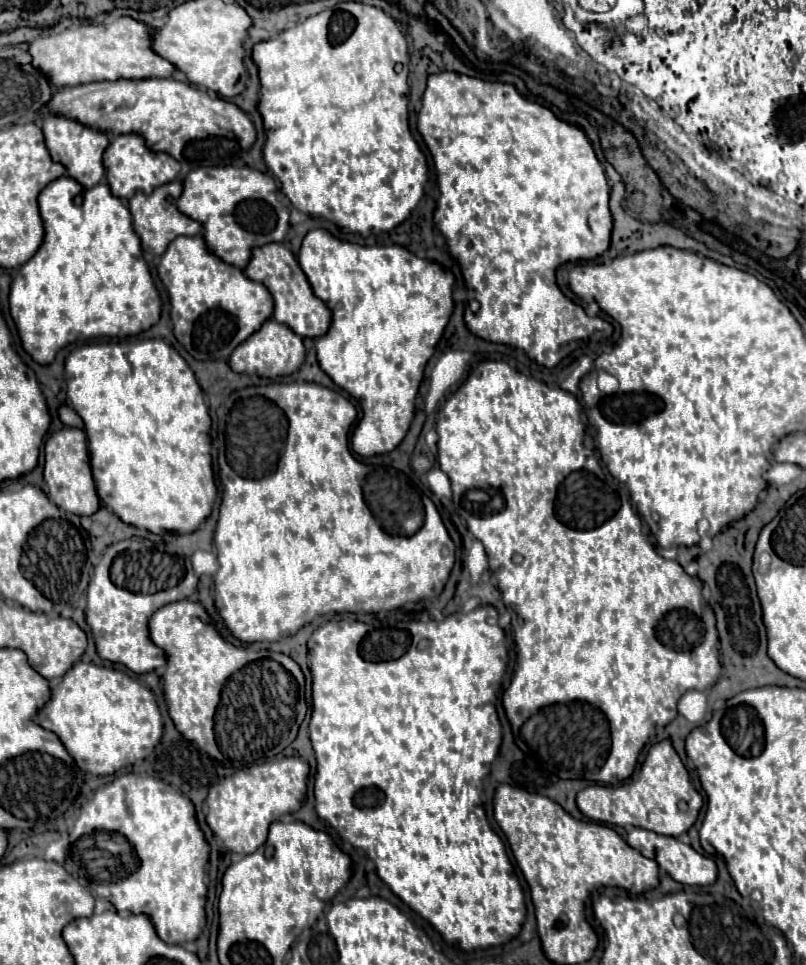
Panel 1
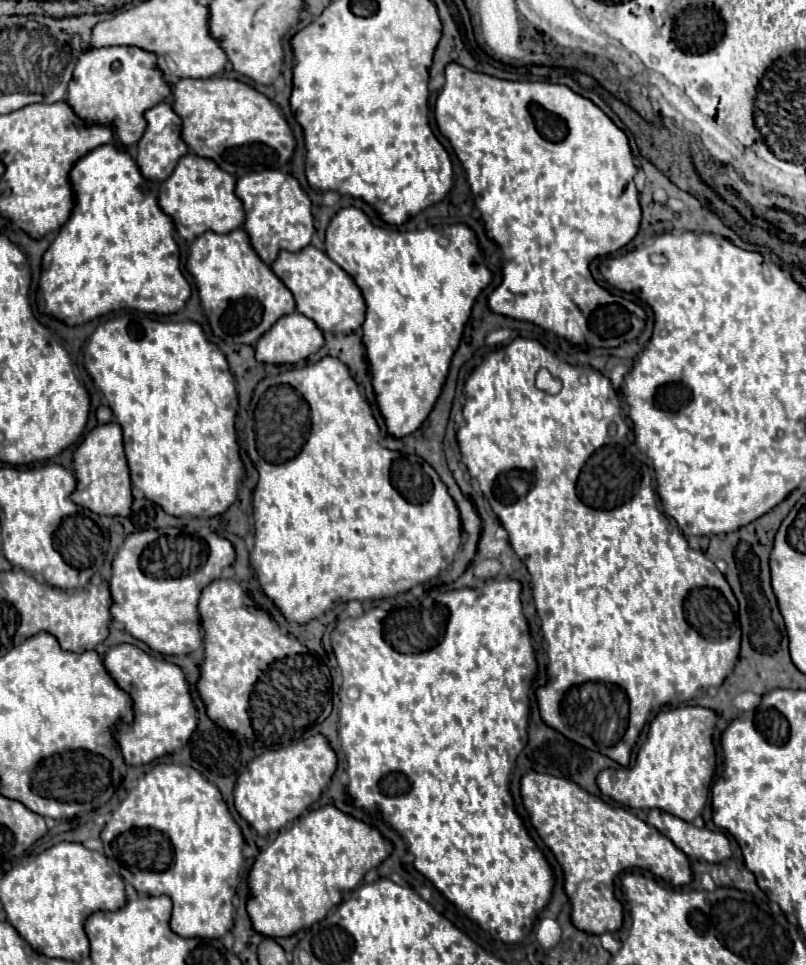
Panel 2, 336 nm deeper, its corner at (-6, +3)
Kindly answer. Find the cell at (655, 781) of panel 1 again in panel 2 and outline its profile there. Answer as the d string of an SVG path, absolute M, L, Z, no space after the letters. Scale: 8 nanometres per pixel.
M683 706L659 712L651 726L645 744L637 754L637 762L629 768L607 768L597 776L599 790L627 808L659 808L685 822L693 822L709 794L715 774L713 734L719 712L703 706Z

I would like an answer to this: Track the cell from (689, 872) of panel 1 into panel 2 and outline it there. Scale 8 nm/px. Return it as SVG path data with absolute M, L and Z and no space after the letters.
M653 808L649 812L647 822L655 826L661 834L671 838L673 844L691 858L719 864L731 856L729 838L723 832L711 832L707 828L697 828L691 822L685 822L659 808Z

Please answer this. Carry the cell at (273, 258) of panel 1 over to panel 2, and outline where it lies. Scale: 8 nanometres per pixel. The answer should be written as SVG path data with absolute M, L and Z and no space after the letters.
M307 246L301 252L283 250L271 268L293 292L297 310L307 318L315 320L315 324L323 332L347 334L361 328L367 310L363 294L357 288L355 280L339 264L335 264L323 250L317 250L315 246Z

